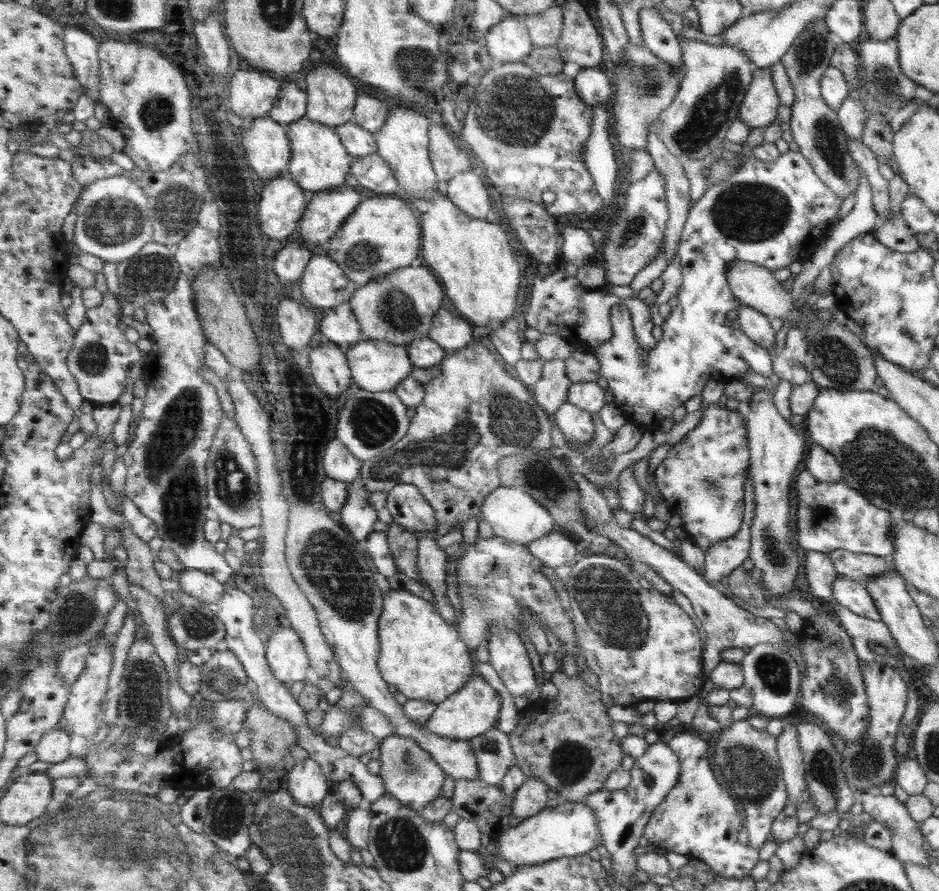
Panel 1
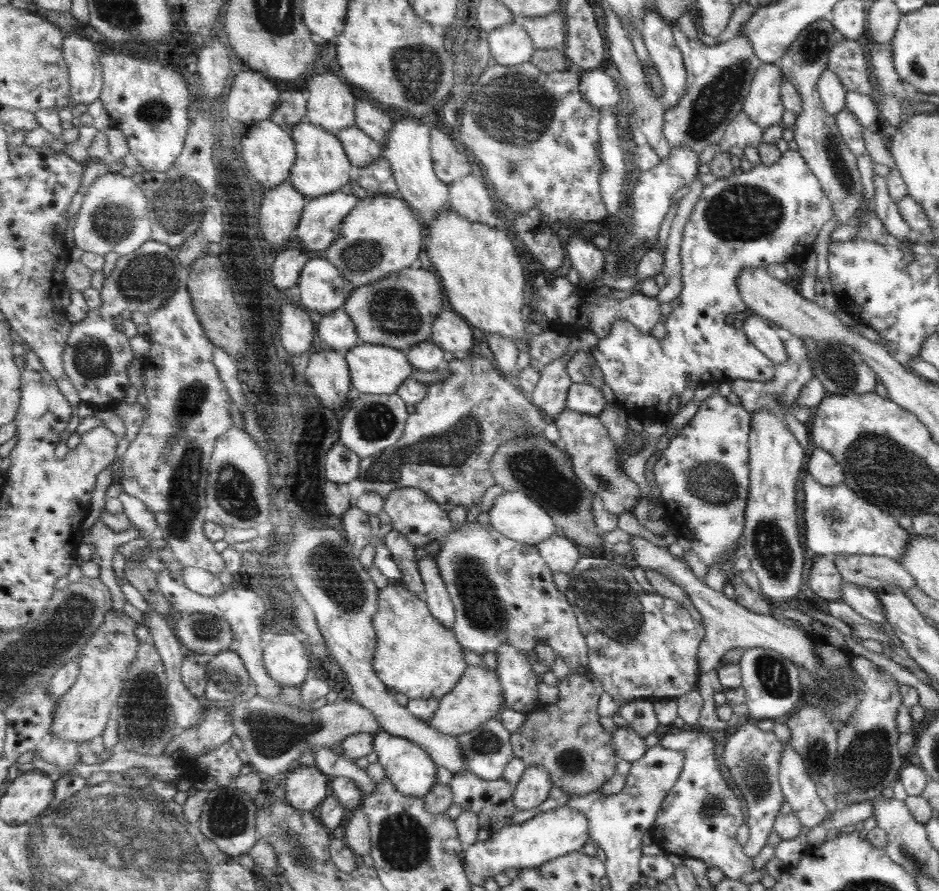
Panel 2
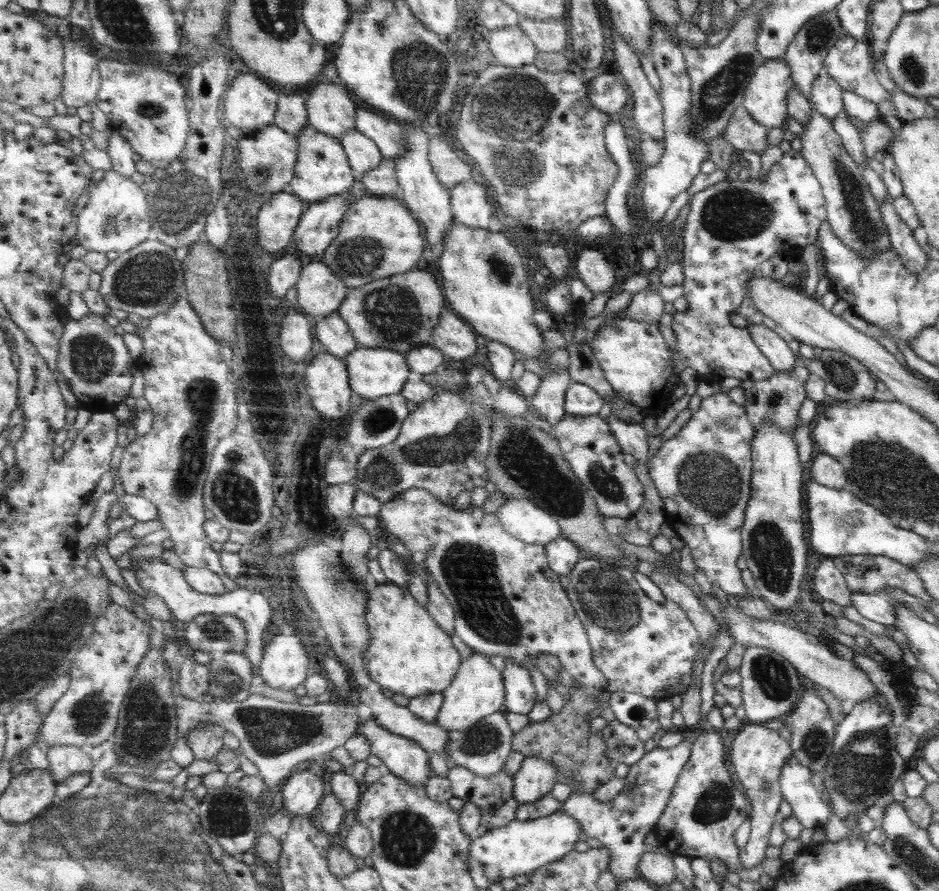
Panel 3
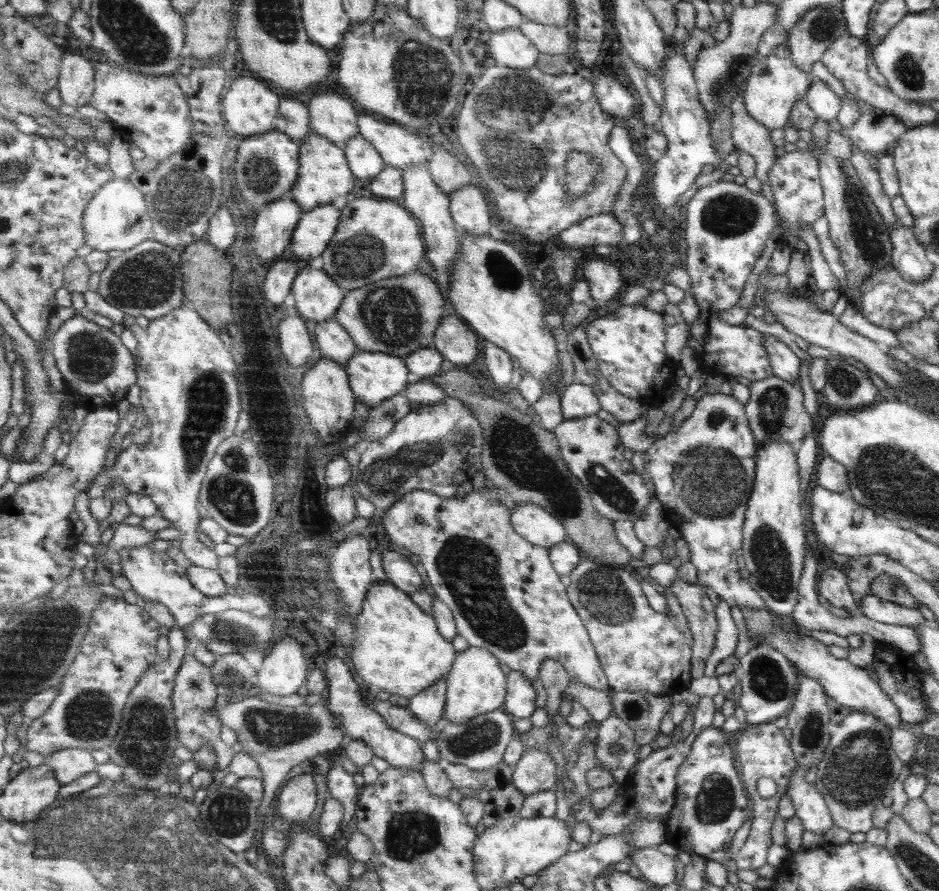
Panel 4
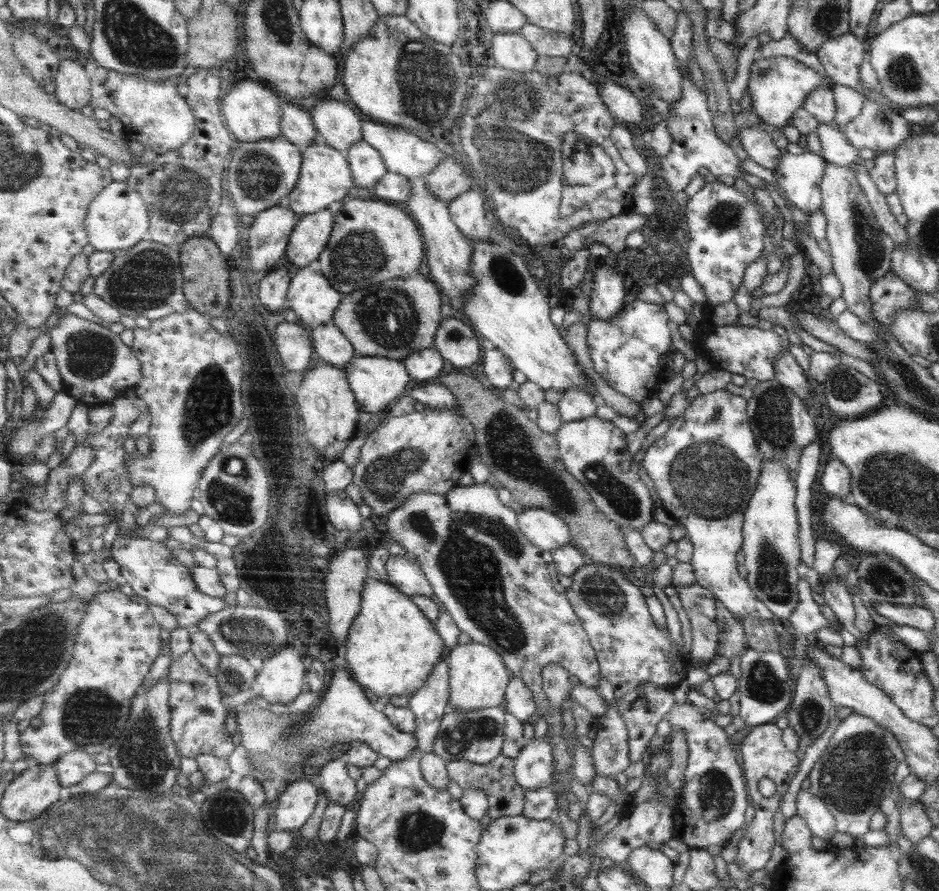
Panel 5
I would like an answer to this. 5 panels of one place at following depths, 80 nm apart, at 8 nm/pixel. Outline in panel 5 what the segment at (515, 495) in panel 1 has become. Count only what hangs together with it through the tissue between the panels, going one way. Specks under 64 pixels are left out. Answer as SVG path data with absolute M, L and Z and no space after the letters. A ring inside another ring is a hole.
M524 508L519 515L519 527L528 540L542 550L555 551L574 544L571 528L553 512L539 508Z

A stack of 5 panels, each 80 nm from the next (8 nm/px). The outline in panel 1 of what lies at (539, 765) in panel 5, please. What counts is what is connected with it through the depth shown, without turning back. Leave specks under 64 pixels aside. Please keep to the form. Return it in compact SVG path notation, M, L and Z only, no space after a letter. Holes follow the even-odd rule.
M528 778L513 796L514 816L524 820L545 809L549 802L549 789L549 785L540 778Z

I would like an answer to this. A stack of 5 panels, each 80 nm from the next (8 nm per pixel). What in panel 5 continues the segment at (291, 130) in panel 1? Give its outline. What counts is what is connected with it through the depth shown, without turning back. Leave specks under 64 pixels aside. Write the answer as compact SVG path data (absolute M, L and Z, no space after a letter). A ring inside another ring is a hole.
M315 141L301 147L302 172L287 205L295 211L297 218L327 210L333 202L345 202L349 190L356 184L347 155L326 142Z

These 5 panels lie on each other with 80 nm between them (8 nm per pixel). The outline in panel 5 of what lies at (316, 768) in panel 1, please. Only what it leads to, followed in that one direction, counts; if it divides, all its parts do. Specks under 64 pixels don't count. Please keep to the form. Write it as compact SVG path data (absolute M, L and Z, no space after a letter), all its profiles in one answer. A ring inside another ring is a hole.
M307 779L291 782L277 798L272 813L275 829L297 831L315 812L319 796L319 786Z

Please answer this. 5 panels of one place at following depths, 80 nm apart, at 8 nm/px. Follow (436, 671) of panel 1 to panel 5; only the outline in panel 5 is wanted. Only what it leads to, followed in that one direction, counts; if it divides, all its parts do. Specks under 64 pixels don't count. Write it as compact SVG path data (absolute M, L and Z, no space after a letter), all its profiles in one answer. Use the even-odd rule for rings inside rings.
M370 575L362 594L362 607L353 624L351 637L345 642L348 666L352 676L374 698L379 696L413 696L425 686L427 679L444 658L446 642L439 636L436 626L423 614L418 604L395 585Z

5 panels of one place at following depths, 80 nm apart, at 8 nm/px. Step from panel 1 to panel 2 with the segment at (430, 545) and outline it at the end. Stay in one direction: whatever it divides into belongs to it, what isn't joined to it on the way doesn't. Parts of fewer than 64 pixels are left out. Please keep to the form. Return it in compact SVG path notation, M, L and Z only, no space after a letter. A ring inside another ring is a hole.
M435 555L423 556L418 562L418 566L425 583L426 601L432 616L447 629L453 631L456 624L456 608L439 568L437 568Z

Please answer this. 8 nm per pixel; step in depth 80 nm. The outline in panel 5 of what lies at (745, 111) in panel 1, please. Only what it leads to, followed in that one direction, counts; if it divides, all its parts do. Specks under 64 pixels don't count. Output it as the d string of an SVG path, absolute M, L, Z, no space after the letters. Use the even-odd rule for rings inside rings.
M771 56L754 61L749 70L746 88L750 96L750 109L764 124L780 129L789 124L792 114L802 106L808 92L815 88L829 88L817 72L785 56Z

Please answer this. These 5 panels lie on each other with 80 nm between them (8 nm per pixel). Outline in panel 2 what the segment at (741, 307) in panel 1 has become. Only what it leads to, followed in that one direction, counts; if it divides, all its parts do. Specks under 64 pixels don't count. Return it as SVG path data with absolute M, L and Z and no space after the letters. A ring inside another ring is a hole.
M747 315L739 325L747 340L762 352L774 365L787 360L783 346L784 335L769 327L768 322L758 315Z

